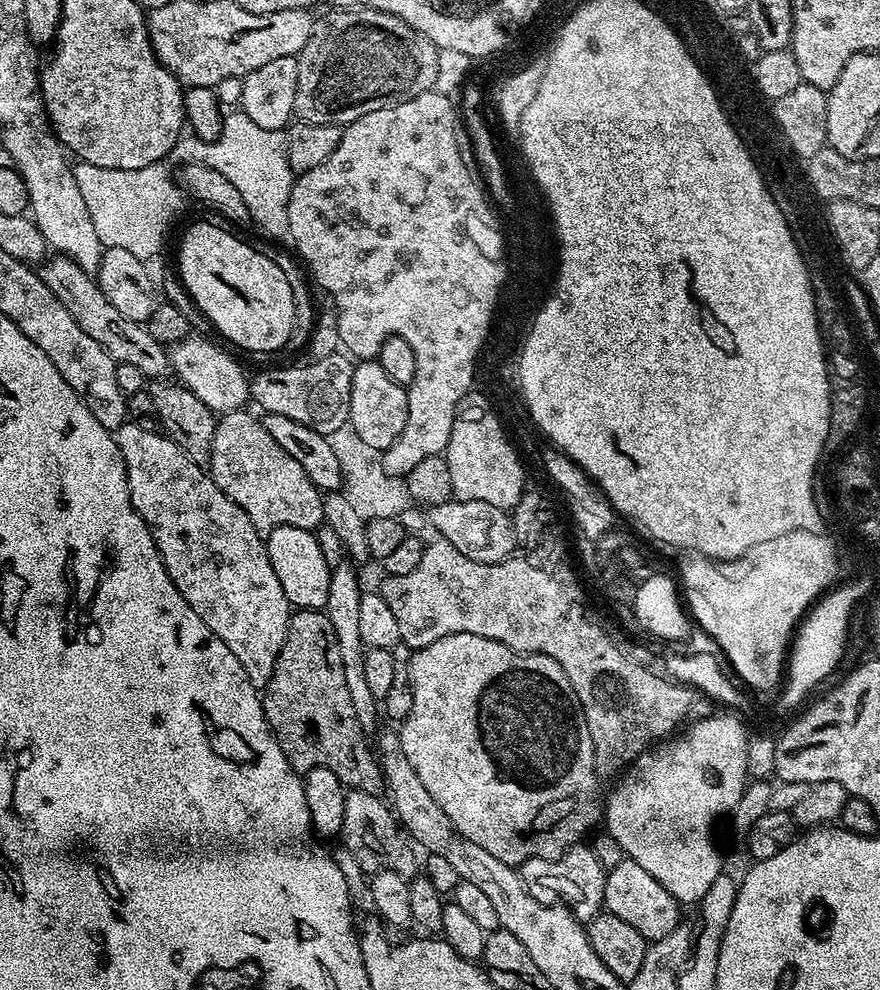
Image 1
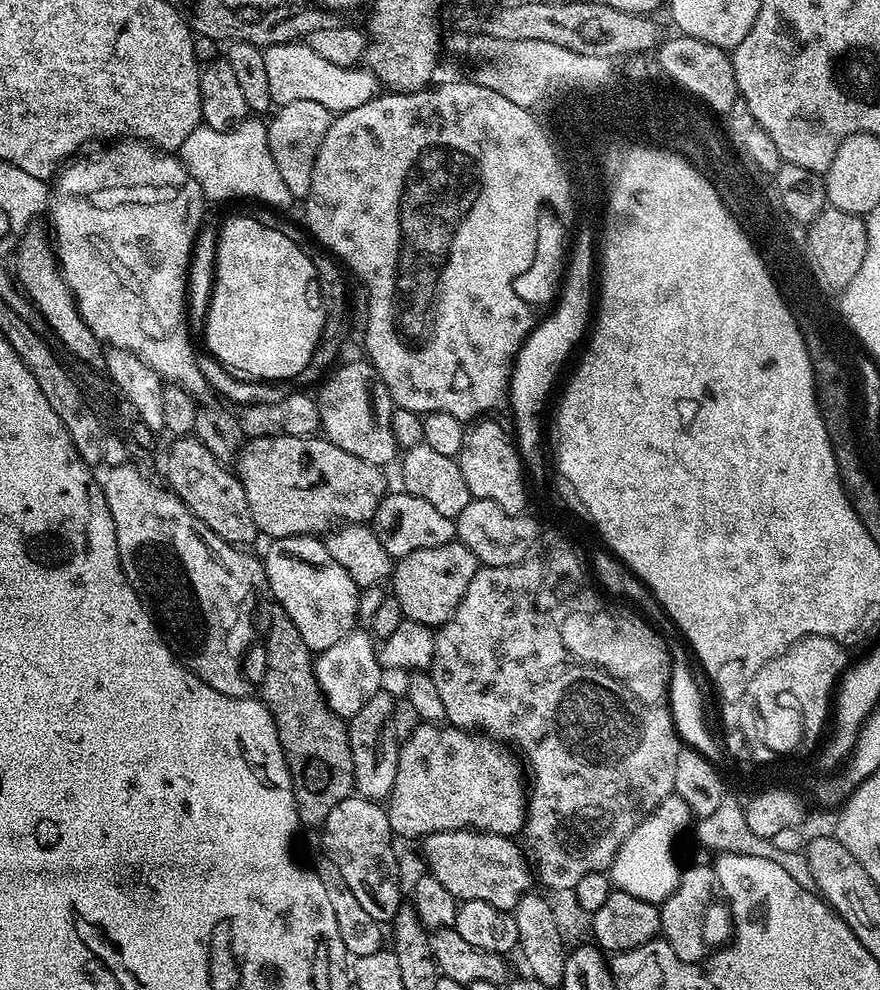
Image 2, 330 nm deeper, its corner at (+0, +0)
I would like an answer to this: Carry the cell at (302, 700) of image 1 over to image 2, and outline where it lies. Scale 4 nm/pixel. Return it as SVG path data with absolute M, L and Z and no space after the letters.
M273 603L271 607L268 612L268 638L266 638L269 666L262 681L263 687L268 689L265 690L263 699L267 701L270 714L276 723L280 745L292 775L292 789L296 795L296 808L300 812L301 825L308 827L309 824L310 827L319 829L330 814L330 810L334 810L334 806L338 806L338 802L342 802L347 796L353 795L356 786L354 762L348 745L348 725L324 703L320 689L316 686L314 653L306 646L306 642L302 642L298 626L290 622L290 614L286 614L286 610L282 610L280 604Z

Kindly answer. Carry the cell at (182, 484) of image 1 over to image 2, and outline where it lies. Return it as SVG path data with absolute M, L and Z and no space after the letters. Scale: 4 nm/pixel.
M136 464L114 466L104 473L102 487L114 522L120 565L144 607L162 625L172 651L180 663L214 690L227 696L251 697L254 684L243 674L243 658L254 640L252 615L256 612L256 591L265 583L263 563L248 553L251 551L218 538L171 490L147 480Z

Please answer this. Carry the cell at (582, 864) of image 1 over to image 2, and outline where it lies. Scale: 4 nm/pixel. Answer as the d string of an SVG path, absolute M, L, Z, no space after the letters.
M455 828L445 832L430 832L423 837L422 844L427 875L438 878L438 882L442 882L442 886L446 886L446 890L450 890L457 901L490 902L490 906L512 910L533 887L533 869L515 839L493 832Z

